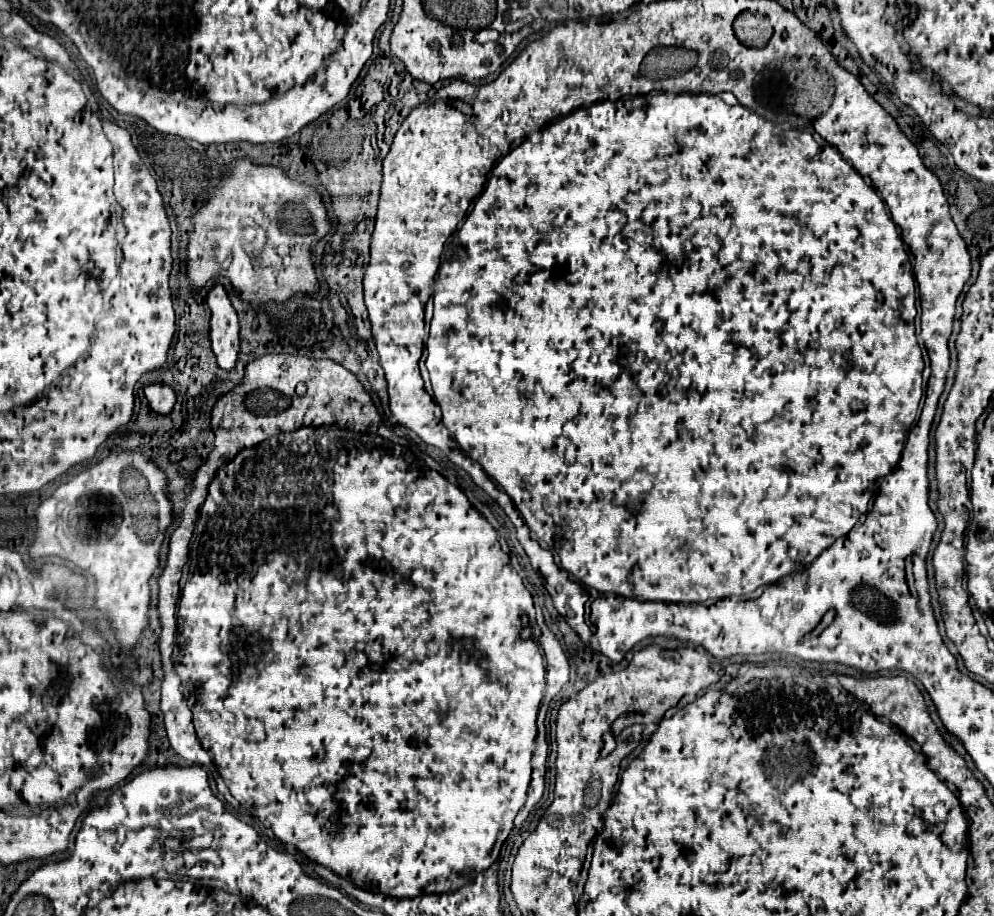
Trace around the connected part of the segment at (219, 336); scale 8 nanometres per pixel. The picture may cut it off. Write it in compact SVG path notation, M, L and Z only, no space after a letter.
M222 284L210 288L206 296L206 304L212 312L210 340L212 340L212 350L216 354L218 366L224 370L232 370L236 362L236 354L240 350L240 338L238 338L240 326L238 326L236 310Z

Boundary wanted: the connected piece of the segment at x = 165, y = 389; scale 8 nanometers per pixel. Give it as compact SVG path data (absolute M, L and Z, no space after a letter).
M152 384L152 386L146 386L144 388L144 394L146 394L146 400L150 404L150 408L158 414L170 414L174 410L174 404L176 404L176 394L170 386L162 386L162 384Z

